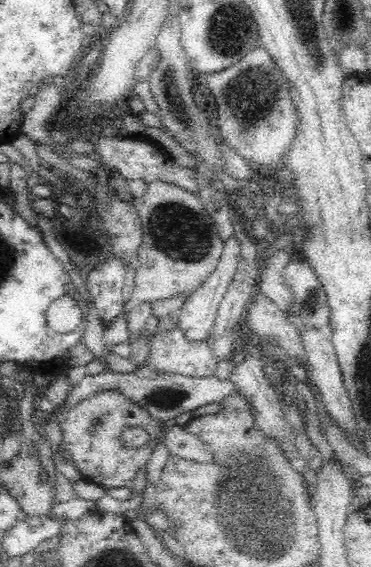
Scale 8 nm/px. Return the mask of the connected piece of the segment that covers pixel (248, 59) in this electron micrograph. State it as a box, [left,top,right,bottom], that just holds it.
[202,46,298,173]

